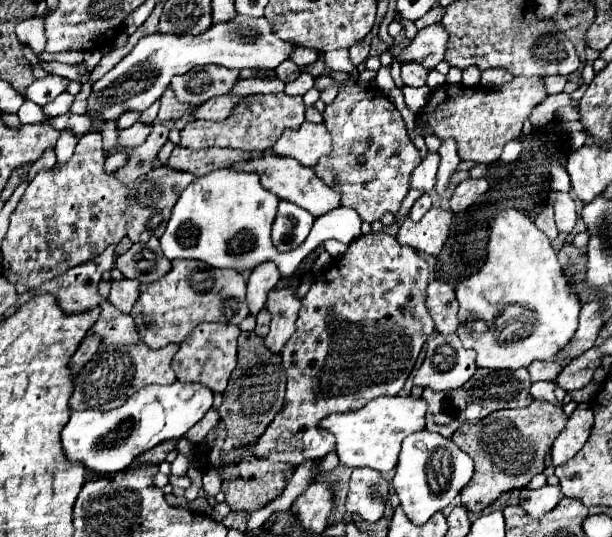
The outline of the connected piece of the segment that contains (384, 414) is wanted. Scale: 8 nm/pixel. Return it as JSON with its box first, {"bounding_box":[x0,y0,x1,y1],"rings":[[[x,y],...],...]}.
{"bounding_box":[320,396,428,472],"rings":[[[380,396],[356,412],[330,414],[320,422],[320,426],[330,430],[336,436],[336,454],[342,464],[352,468],[368,466],[378,472],[388,472],[398,462],[402,440],[408,434],[420,432],[426,428],[426,420],[424,420],[426,408],[428,404],[422,398]]]}

